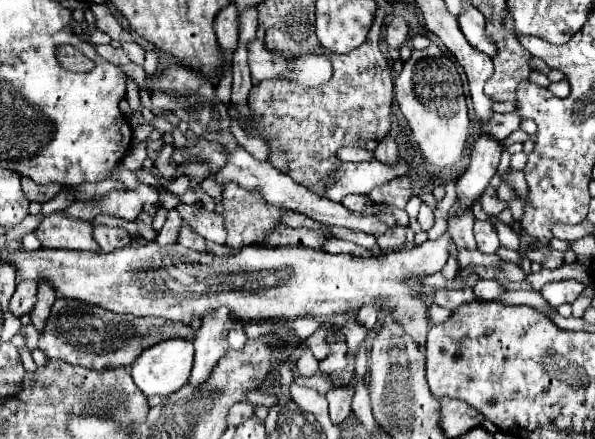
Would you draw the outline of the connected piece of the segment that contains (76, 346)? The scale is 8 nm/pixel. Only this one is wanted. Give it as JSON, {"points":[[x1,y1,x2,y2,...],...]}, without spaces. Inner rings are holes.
{"points":[[58,298,52,306,52,314,46,324,46,334,42,334,42,338,38,340,38,348,44,350,50,358,64,360,68,364,80,364,90,370,106,370,128,366,146,348,170,338,192,340,194,330,192,326,182,322,166,322,162,318,136,318,122,314,118,316,98,306]]}

